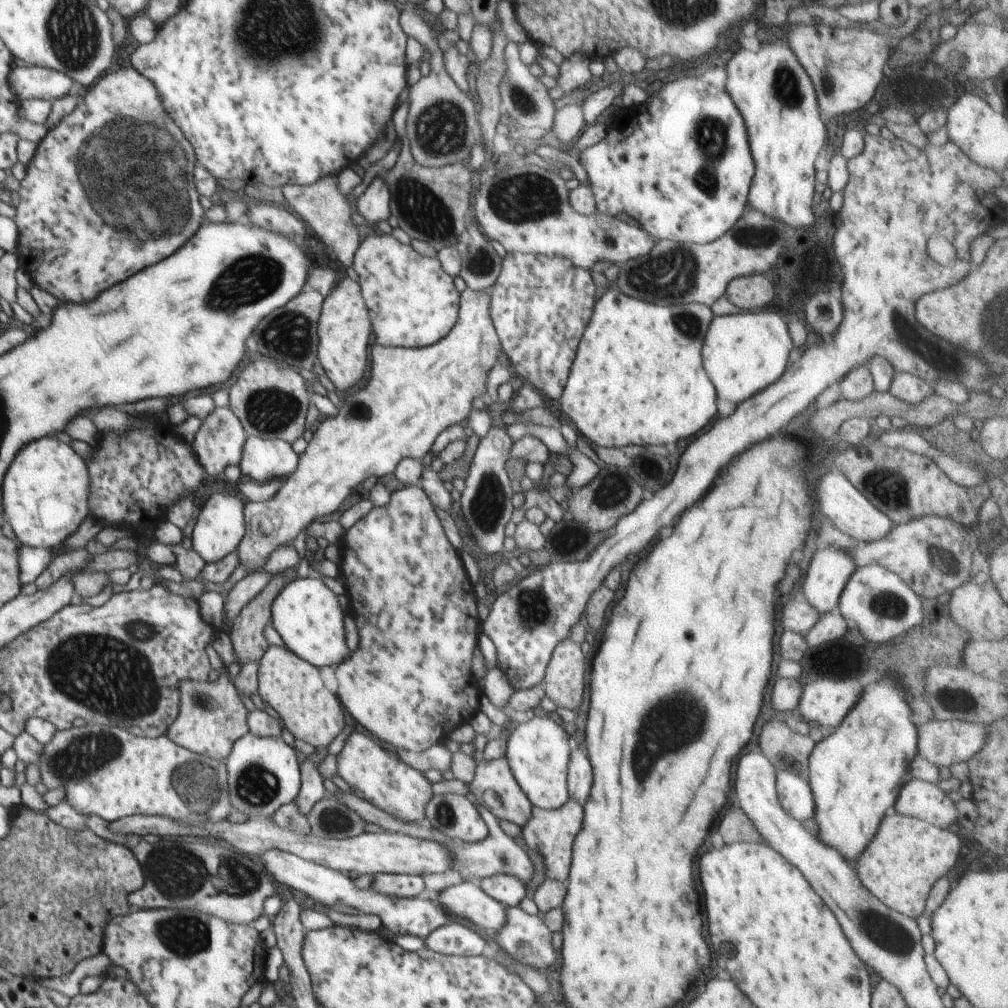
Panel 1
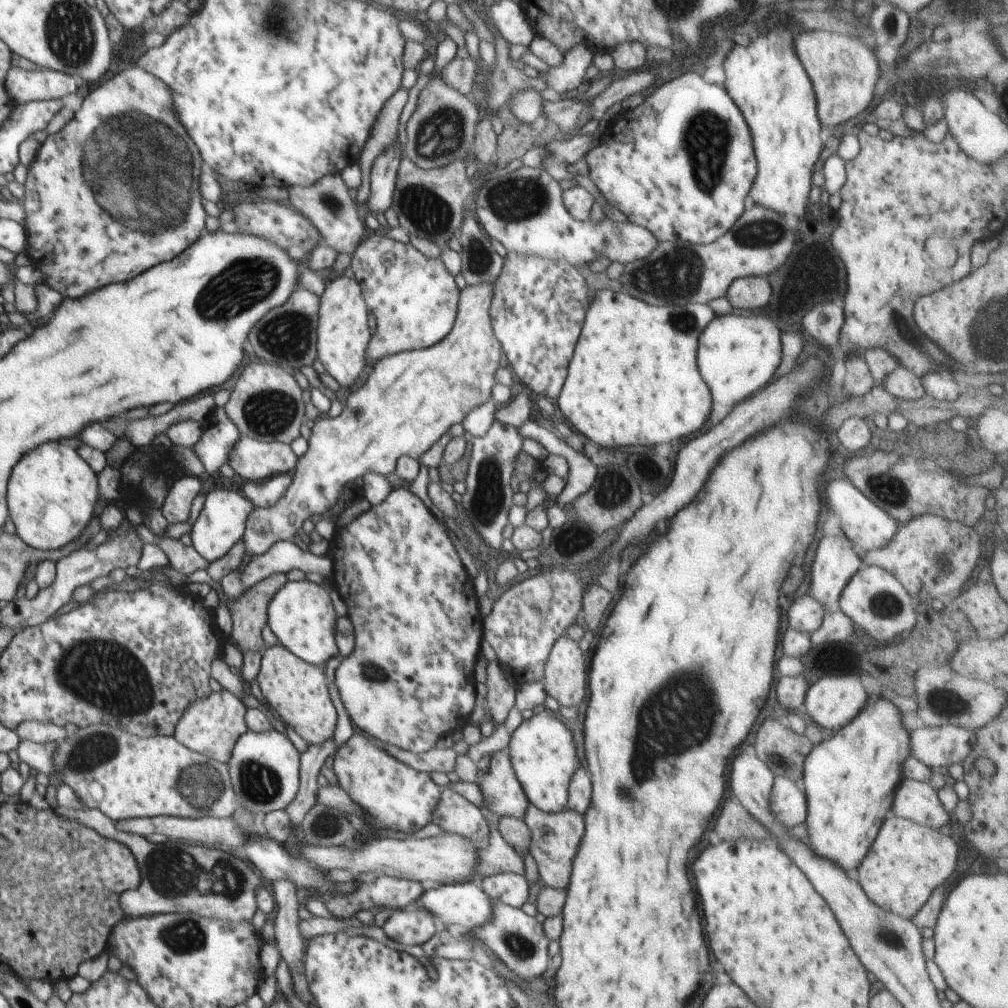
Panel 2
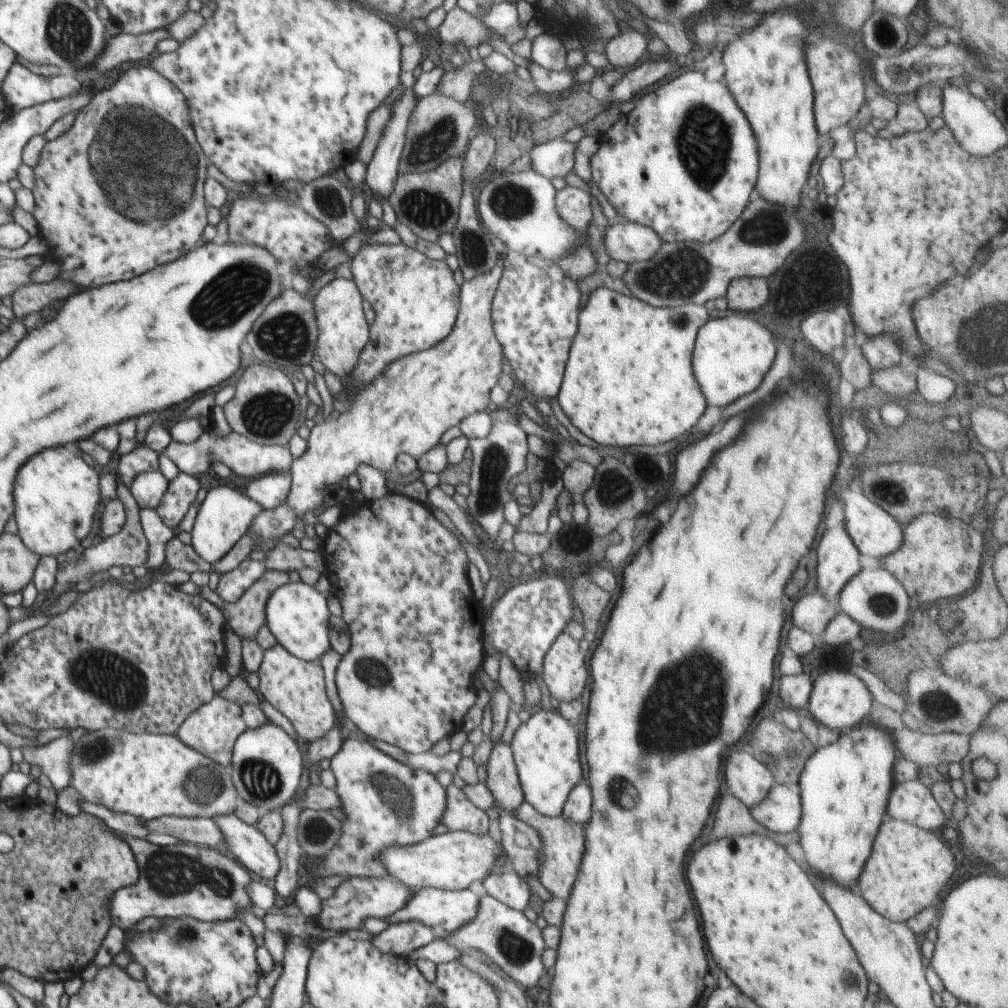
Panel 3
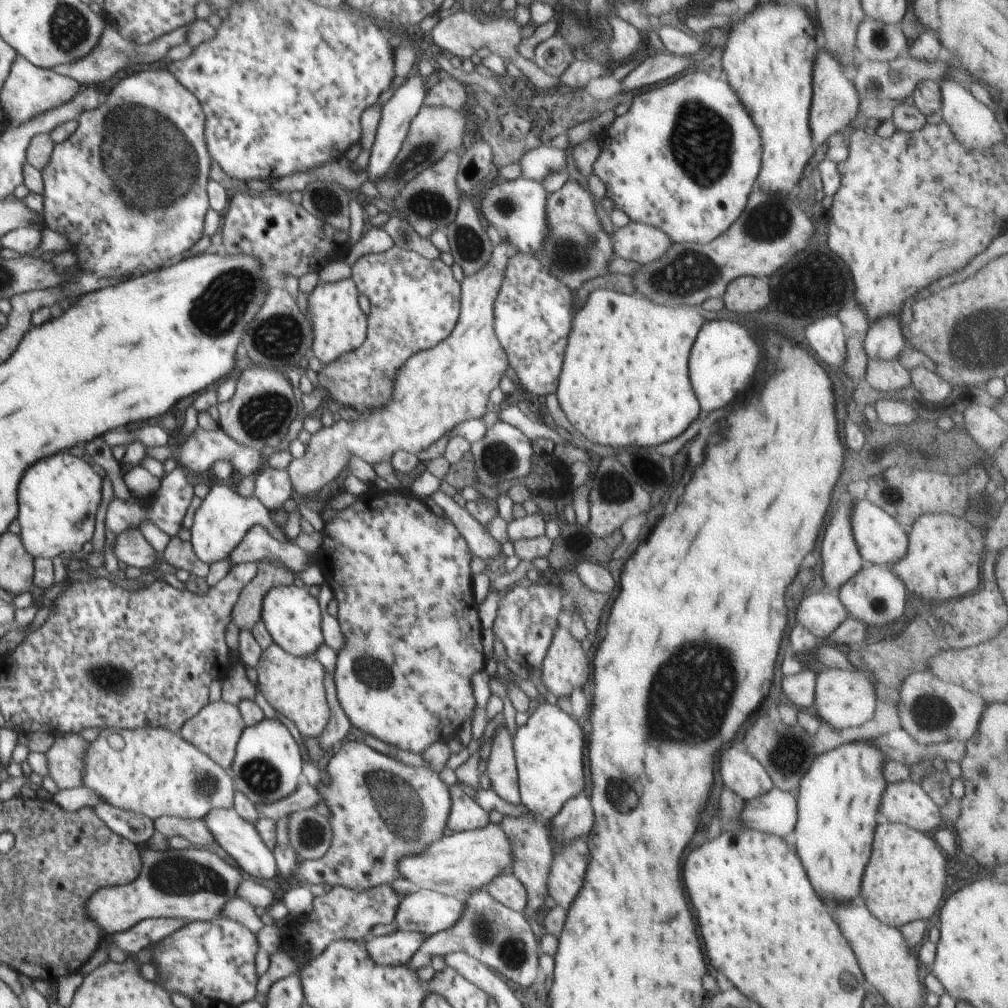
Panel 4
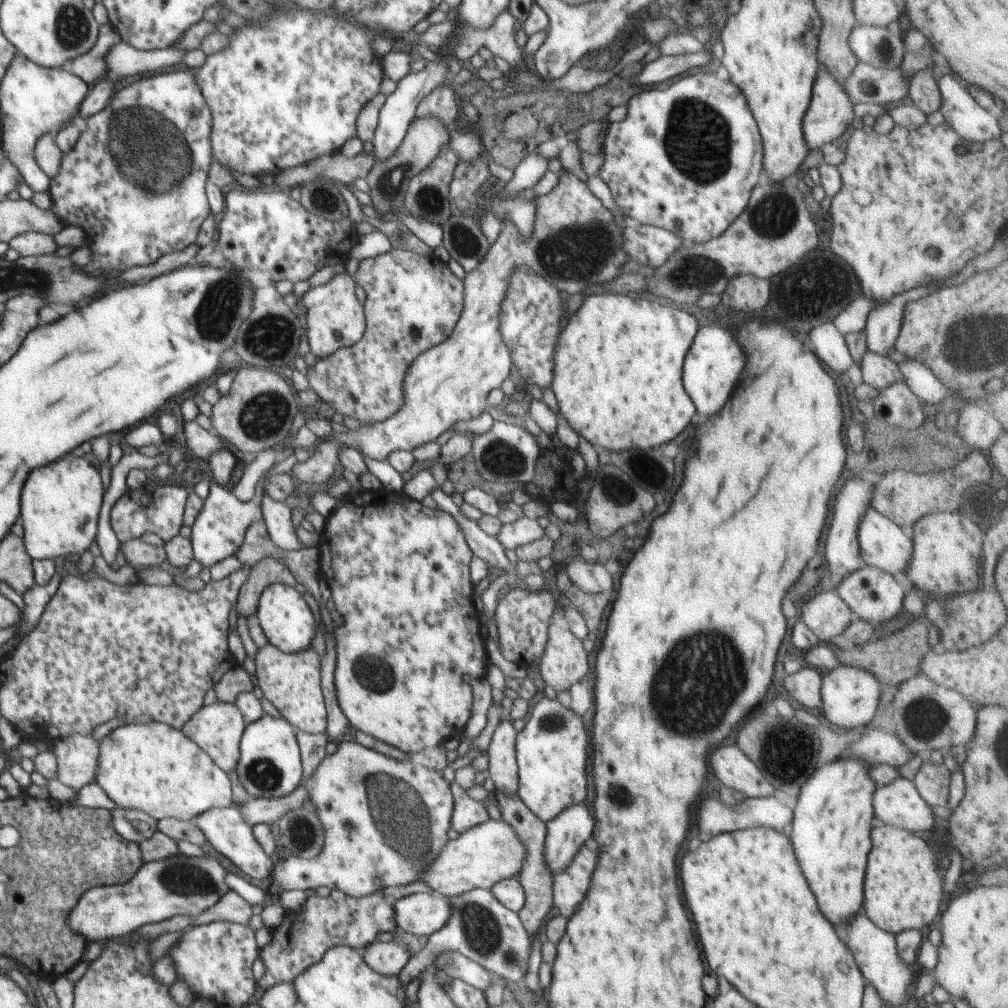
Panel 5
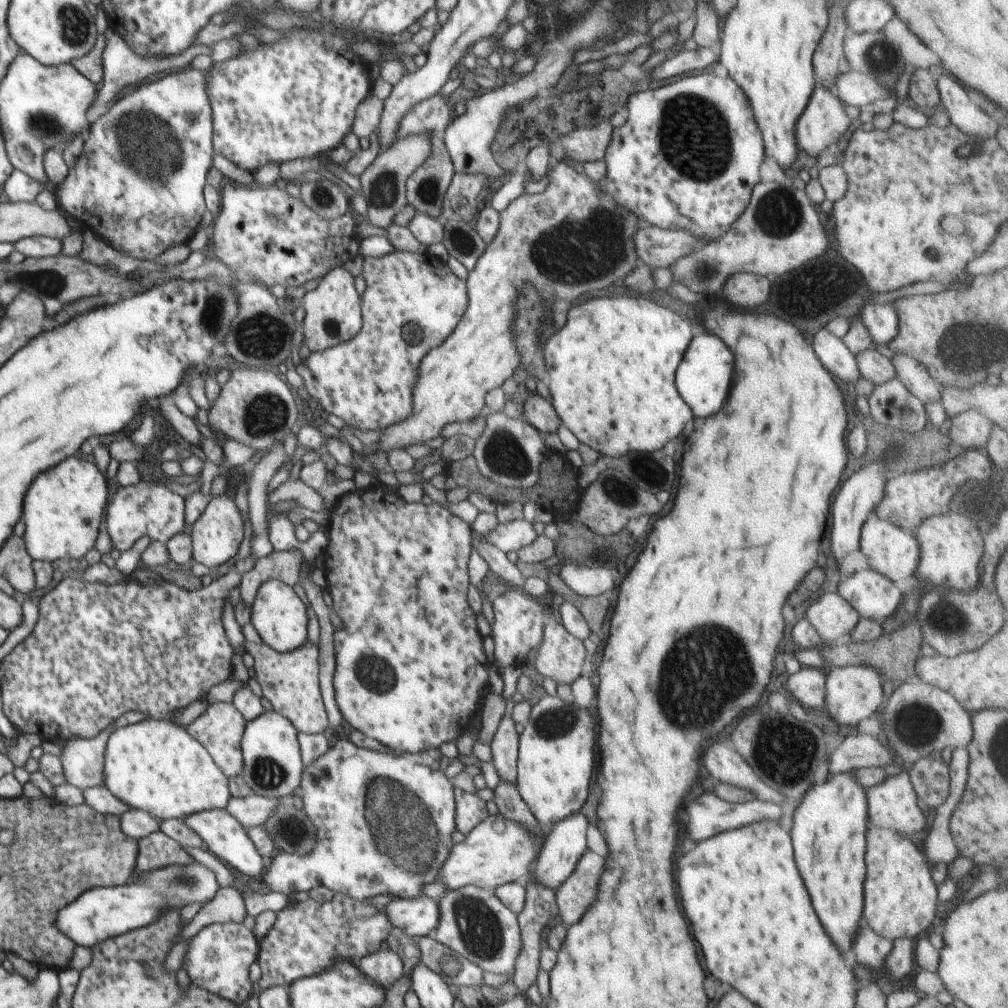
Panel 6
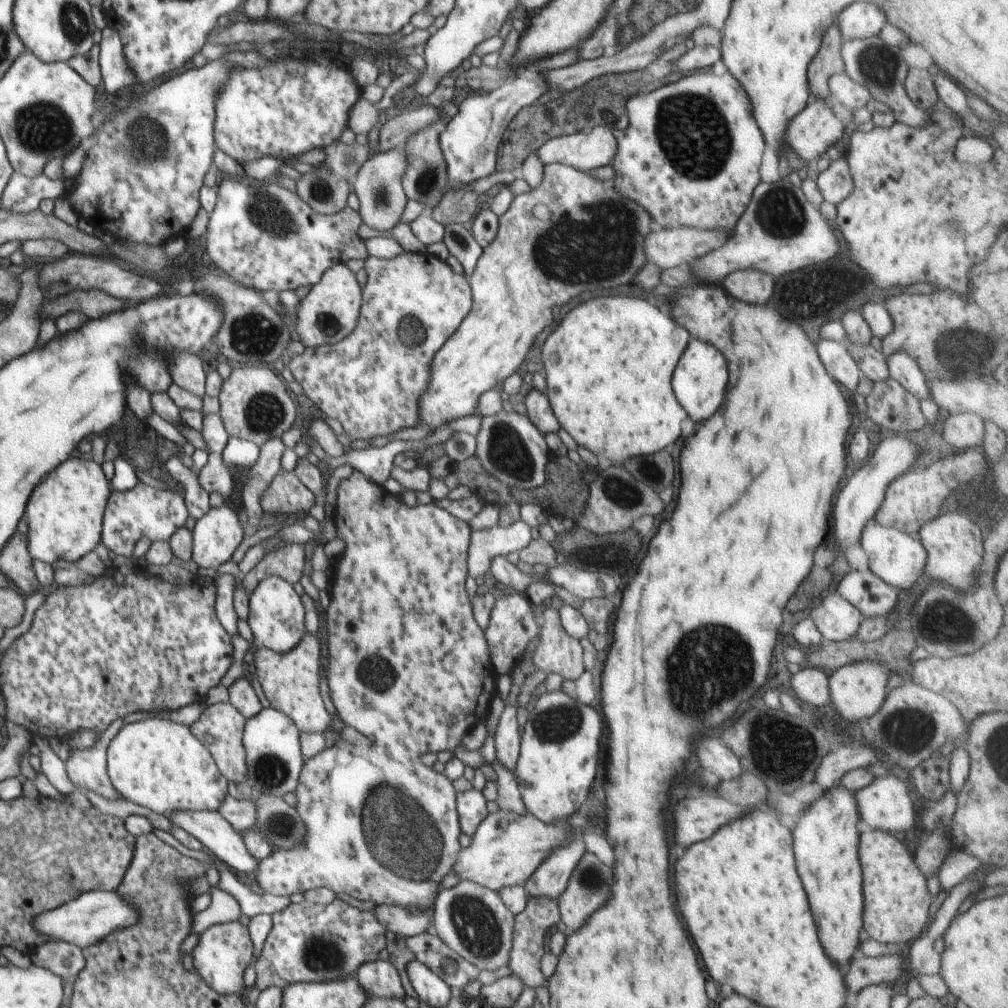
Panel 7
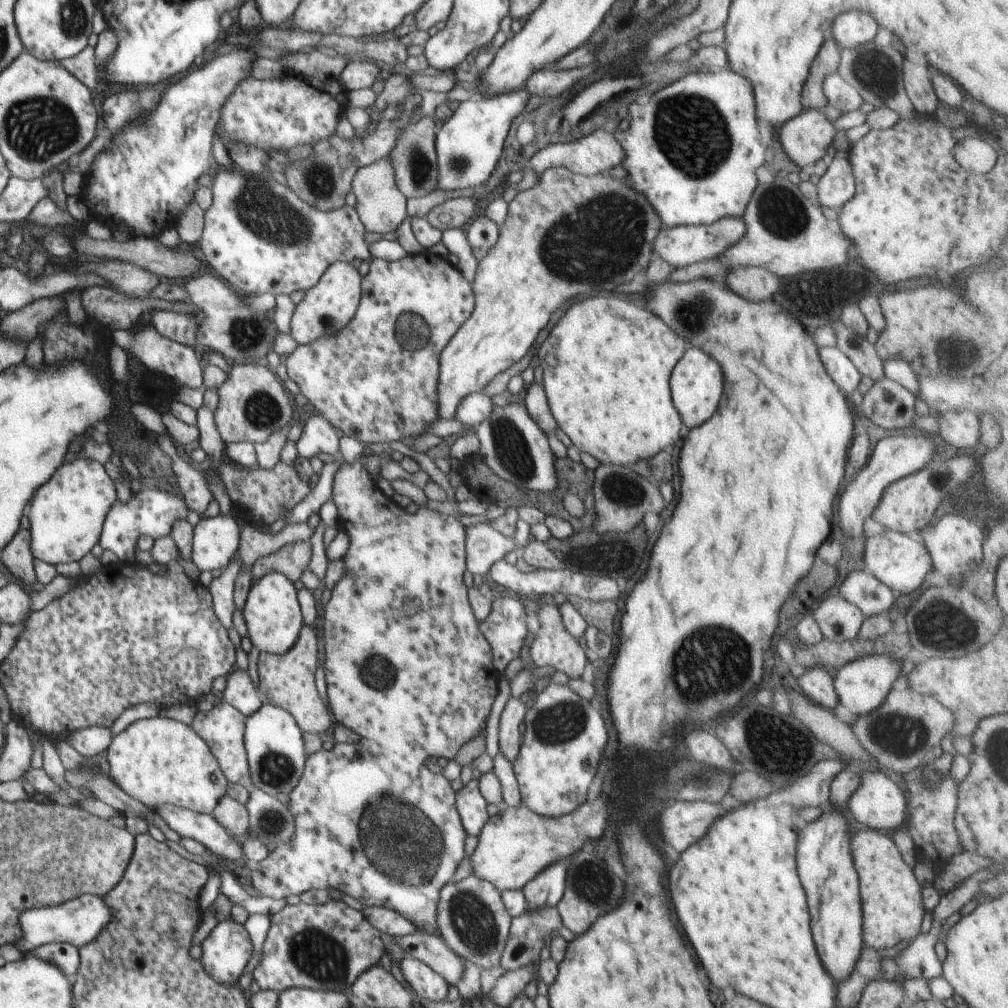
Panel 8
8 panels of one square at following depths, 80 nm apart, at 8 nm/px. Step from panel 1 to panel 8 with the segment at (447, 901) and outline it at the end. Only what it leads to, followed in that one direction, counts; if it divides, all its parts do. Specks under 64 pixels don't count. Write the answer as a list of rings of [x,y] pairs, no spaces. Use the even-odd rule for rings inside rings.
[[[366,906],[361,912],[364,912],[368,922],[376,930],[380,930],[384,934],[390,934],[395,938],[414,934],[418,931],[416,924],[412,920],[404,918],[402,914],[398,914],[396,910],[390,908]]]

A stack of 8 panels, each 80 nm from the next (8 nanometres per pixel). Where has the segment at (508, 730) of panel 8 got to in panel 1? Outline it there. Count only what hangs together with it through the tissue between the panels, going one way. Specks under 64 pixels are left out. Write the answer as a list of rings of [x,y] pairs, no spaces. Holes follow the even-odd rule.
[[[506,757],[478,761],[474,780],[469,785],[477,802],[486,807],[497,819],[508,820],[508,822],[513,822],[520,828],[524,828],[534,806],[514,778]]]

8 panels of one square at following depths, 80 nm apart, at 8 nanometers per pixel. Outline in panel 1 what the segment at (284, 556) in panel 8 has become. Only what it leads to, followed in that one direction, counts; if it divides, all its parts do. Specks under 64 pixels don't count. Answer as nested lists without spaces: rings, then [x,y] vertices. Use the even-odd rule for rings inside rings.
[[[274,575],[234,617],[229,637],[241,666],[248,661],[260,661],[269,647],[264,629],[271,622],[271,604],[287,583],[282,575]]]

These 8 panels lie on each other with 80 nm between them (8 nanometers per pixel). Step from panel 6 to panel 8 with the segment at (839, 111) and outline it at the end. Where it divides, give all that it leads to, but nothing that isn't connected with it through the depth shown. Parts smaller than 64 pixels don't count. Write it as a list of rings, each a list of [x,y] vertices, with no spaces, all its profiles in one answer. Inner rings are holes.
[[[818,109],[802,111],[778,128],[784,152],[802,169],[822,159],[838,132],[823,114]]]

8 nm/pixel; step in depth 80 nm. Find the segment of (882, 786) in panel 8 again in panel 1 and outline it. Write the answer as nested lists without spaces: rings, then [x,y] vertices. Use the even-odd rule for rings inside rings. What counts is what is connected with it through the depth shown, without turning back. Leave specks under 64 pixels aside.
[[[908,777],[900,788],[894,807],[899,815],[948,829],[958,822],[955,804],[937,784]]]

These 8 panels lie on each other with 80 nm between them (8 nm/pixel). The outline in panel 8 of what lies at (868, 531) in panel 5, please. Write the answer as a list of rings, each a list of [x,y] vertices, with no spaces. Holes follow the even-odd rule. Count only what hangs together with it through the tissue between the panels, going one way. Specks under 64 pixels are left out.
[[[886,529],[865,540],[865,553],[868,557],[866,565],[877,580],[886,584],[892,591],[909,595],[917,588],[926,586],[926,575],[932,571],[930,554],[924,544],[912,540],[906,533]]]

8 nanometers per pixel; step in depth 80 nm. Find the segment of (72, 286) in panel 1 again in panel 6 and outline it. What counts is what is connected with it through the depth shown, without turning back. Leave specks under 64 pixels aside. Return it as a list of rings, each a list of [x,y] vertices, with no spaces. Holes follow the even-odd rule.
[[[193,68],[184,70],[184,72],[172,72],[172,74],[156,80],[156,82],[142,84],[138,90],[134,90],[132,94],[118,100],[114,106],[109,108],[108,113],[90,124],[88,140],[84,143],[82,154],[75,162],[75,167],[68,169],[68,176],[57,185],[56,192],[54,192],[60,211],[71,214],[74,219],[82,223],[83,228],[88,231],[89,235],[103,239],[109,246],[132,256],[132,258],[158,261],[160,254],[167,248],[187,244],[198,230],[202,215],[207,210],[203,188],[207,184],[206,176],[208,176],[208,171],[213,166],[212,162],[215,155],[213,152],[213,114],[207,93],[208,75],[208,71]]]

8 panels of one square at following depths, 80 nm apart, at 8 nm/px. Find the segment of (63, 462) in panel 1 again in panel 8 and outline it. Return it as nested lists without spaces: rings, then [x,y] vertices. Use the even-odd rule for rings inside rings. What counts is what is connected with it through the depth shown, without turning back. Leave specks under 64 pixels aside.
[[[96,460],[62,464],[30,502],[30,548],[33,558],[55,565],[81,560],[98,544],[106,514],[117,500],[114,481]]]

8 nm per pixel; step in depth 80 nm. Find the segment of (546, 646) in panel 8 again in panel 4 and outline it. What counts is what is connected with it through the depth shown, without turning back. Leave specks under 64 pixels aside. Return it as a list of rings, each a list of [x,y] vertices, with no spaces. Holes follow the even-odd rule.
[[[556,627],[541,664],[542,680],[558,698],[570,696],[572,690],[583,687],[590,676],[590,664],[582,649],[569,629]]]

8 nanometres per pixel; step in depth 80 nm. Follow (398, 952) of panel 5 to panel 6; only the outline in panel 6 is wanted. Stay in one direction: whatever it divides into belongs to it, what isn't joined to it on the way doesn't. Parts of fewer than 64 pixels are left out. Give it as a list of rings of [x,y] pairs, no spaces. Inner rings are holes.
[[[378,950],[356,961],[357,969],[383,989],[390,988],[402,975],[402,962],[397,954]]]

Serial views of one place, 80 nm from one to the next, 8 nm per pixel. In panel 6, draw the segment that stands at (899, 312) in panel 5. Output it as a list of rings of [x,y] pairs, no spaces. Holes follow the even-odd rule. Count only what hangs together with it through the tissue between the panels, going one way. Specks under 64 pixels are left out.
[[[892,303],[867,304],[861,309],[860,315],[872,337],[874,347],[876,344],[887,344],[897,335],[898,315]]]

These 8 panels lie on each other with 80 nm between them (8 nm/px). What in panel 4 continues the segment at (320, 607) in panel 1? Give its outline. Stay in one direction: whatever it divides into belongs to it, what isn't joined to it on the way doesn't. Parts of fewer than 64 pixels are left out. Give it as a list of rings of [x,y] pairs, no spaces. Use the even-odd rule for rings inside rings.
[[[292,584],[271,588],[262,601],[261,621],[273,642],[292,656],[311,655],[316,652],[317,646],[324,643],[320,626],[320,606],[317,599],[310,596],[307,587],[299,588]]]

